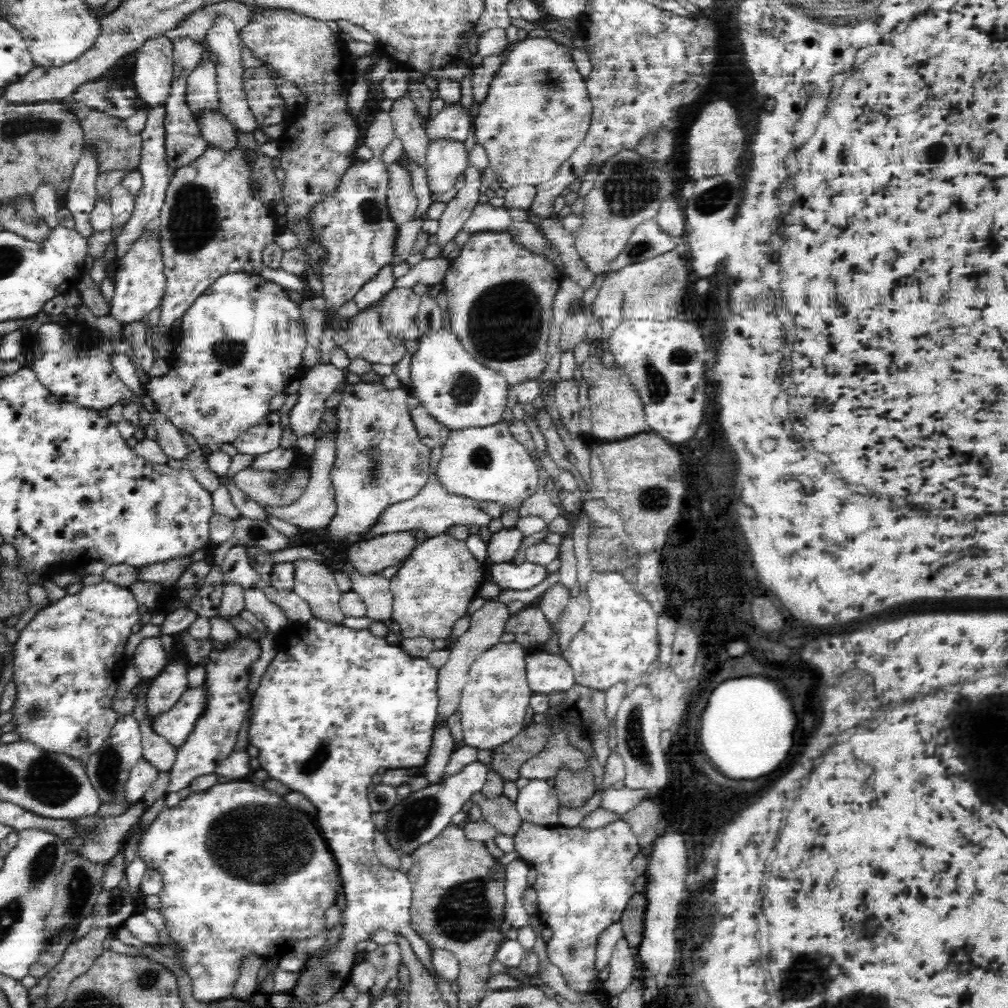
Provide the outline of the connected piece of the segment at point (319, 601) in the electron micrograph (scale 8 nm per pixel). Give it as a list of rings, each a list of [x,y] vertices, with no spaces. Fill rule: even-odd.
[[[307,559],[291,562],[295,566],[293,591],[308,601],[313,616],[342,624],[345,614],[340,608],[340,590],[334,583],[333,570]]]

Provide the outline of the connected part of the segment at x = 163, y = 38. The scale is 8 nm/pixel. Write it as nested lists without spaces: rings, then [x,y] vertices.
[[[166,34],[152,35],[152,38],[136,51],[137,59],[130,74],[136,96],[148,104],[150,109],[164,107],[173,81],[173,43]]]

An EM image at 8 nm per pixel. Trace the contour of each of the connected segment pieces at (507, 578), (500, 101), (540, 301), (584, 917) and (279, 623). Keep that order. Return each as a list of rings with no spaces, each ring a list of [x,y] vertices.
[[[528,561],[520,565],[514,565],[512,562],[488,562],[487,567],[490,576],[501,589],[530,590],[544,581],[546,576],[544,566]]]
[[[548,36],[518,41],[495,72],[488,84],[486,98],[478,105],[478,113],[472,118],[474,142],[486,151],[490,170],[496,176],[495,186],[504,182],[508,188],[521,184],[536,186],[554,178],[558,168],[585,139],[593,111],[585,78],[574,65],[570,48]]]
[[[480,232],[472,235],[461,248],[460,255],[451,257],[451,266],[442,282],[447,291],[453,333],[472,358],[496,370],[511,387],[525,380],[540,380],[547,365],[546,344],[550,336],[554,294],[560,286],[560,278],[563,278],[561,271],[543,256],[531,254],[512,241],[510,234]]]
[[[524,820],[520,827],[511,836],[514,841],[513,850],[516,851],[518,858],[524,859],[536,870],[536,881],[532,886],[536,891],[539,904],[536,920],[541,920],[542,924],[548,924],[553,932],[547,942],[548,958],[558,967],[571,988],[584,992],[582,996],[588,996],[586,1000],[604,1002],[606,998],[600,992],[588,992],[590,982],[594,978],[596,940],[598,940],[598,934],[606,926],[620,919],[628,900],[636,893],[634,879],[637,875],[632,866],[632,860],[641,850],[636,835],[623,820],[606,824],[597,830],[584,830],[580,826],[567,828],[560,825],[548,828]]]
[[[250,586],[244,593],[245,609],[250,610],[267,626],[272,633],[279,633],[290,622],[284,611],[274,604],[259,586]]]

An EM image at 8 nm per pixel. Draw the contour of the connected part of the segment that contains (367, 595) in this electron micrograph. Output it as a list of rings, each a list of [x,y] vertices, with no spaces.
[[[343,564],[340,568],[342,573],[346,573],[352,591],[359,594],[367,604],[367,617],[370,620],[388,620],[393,611],[393,594],[389,587],[389,578],[382,573],[368,574],[366,577],[358,573],[356,569],[350,568],[348,564]]]

